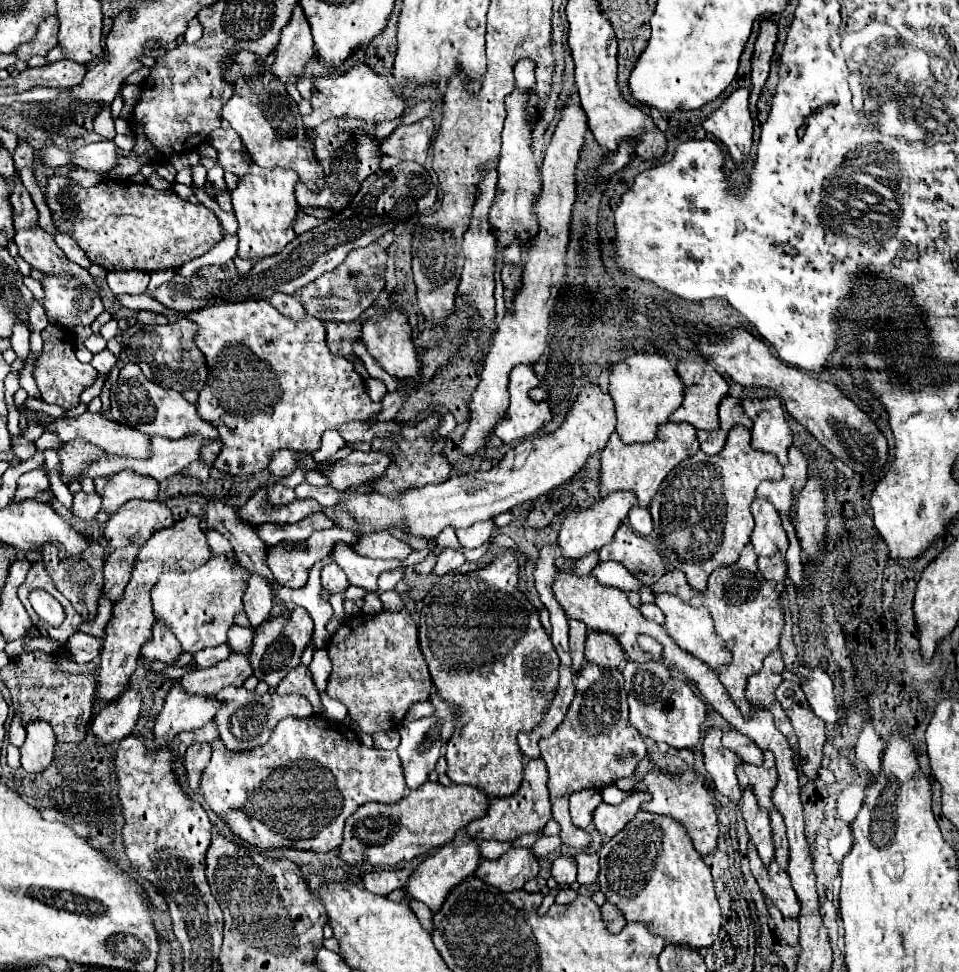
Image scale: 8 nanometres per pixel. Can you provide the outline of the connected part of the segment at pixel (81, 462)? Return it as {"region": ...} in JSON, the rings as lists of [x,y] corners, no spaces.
{"region":[[[82,440],[66,442],[58,450],[58,454],[62,464],[62,476],[66,476],[66,480],[74,480],[74,476],[78,476],[78,472],[82,472],[82,468],[86,468],[90,460],[98,460],[98,456],[106,456],[100,448],[94,448],[88,442],[84,444]]]}

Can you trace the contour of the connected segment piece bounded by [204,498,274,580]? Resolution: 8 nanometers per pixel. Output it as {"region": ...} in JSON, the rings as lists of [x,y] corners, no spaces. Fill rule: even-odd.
{"region":[[[208,498],[206,500],[206,524],[210,530],[222,532],[230,542],[232,548],[248,572],[258,572],[268,580],[274,580],[268,564],[266,552],[268,548],[254,532],[254,524],[240,518],[238,510],[234,510],[222,498]]]}

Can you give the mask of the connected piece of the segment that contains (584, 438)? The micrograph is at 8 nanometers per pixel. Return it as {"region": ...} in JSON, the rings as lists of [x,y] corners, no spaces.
{"region":[[[598,384],[584,386],[572,408],[568,410],[564,422],[544,438],[522,440],[516,448],[512,448],[498,466],[488,472],[472,472],[448,478],[442,484],[430,484],[424,488],[412,488],[400,494],[398,498],[388,498],[378,492],[372,494],[356,494],[354,490],[346,490],[350,496],[346,502],[338,502],[334,508],[328,508],[324,514],[332,518],[340,528],[354,530],[356,534],[384,530],[388,526],[406,526],[410,534],[422,538],[438,536],[446,526],[466,528],[476,522],[496,518],[502,512],[520,506],[526,500],[534,500],[568,480],[572,480],[588,462],[588,458],[600,452],[610,434],[614,432],[616,416],[614,416],[614,400],[604,392]]]}

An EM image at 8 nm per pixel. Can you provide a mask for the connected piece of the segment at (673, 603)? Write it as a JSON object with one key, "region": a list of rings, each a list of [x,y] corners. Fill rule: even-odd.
{"region":[[[660,594],[660,596],[656,596],[656,604],[660,606],[660,610],[666,616],[666,628],[668,628],[670,638],[674,638],[674,642],[682,650],[686,650],[688,654],[692,654],[698,660],[706,662],[708,668],[712,668],[714,672],[718,672],[718,668],[730,664],[730,650],[722,644],[722,640],[718,640],[716,632],[714,632],[714,624],[710,620],[710,610],[708,608],[688,606],[682,598],[672,596],[672,594]]]}

